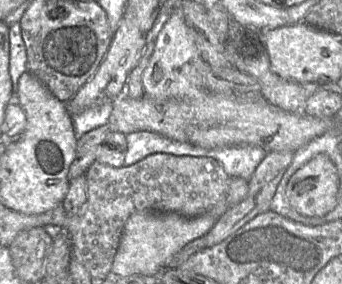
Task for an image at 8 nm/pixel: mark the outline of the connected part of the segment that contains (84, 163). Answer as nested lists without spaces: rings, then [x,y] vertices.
[[[106,124],[95,128],[77,139],[74,159],[68,170],[68,179],[84,175],[88,168],[96,161],[96,152],[105,136],[110,131]]]

